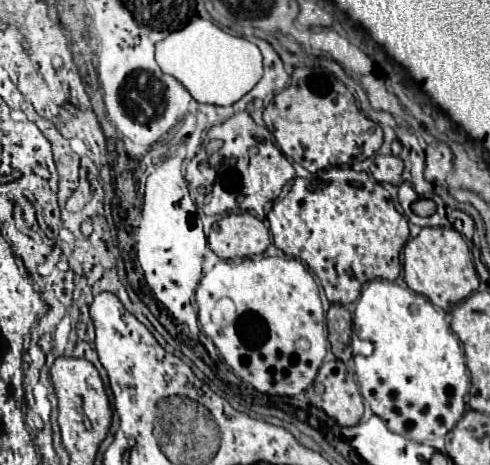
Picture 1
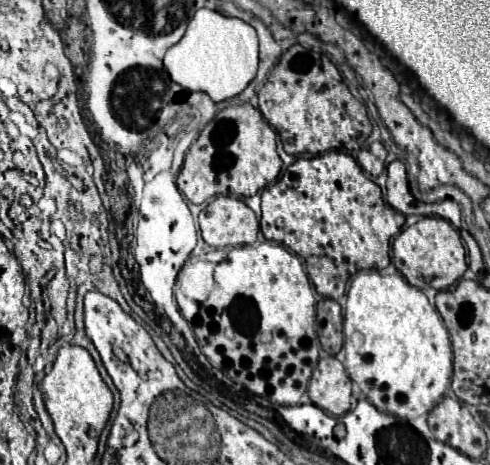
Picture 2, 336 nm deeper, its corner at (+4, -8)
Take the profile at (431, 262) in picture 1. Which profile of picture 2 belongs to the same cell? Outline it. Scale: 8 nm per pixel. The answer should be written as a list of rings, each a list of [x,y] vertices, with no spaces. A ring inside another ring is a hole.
[[[424,217],[418,223],[402,229],[392,241],[392,263],[418,289],[446,289],[456,283],[466,271],[466,251],[458,229],[442,217]]]

